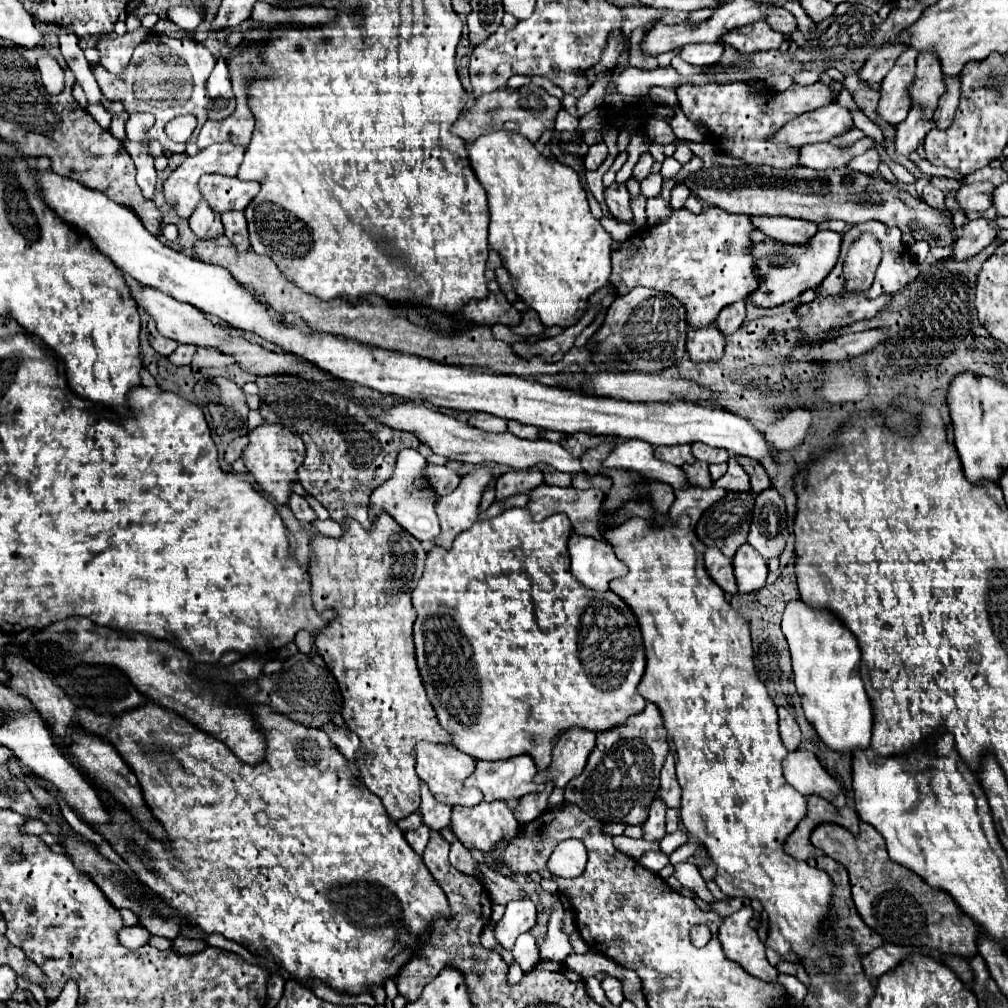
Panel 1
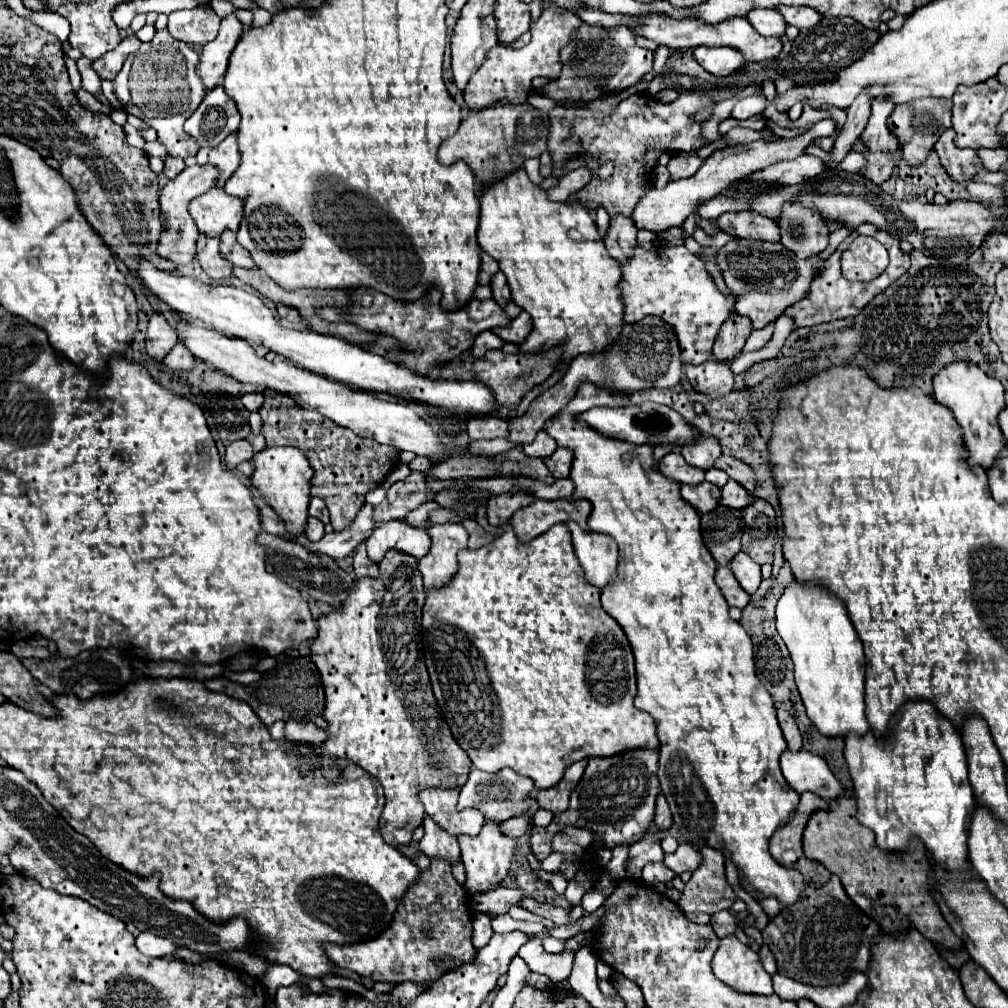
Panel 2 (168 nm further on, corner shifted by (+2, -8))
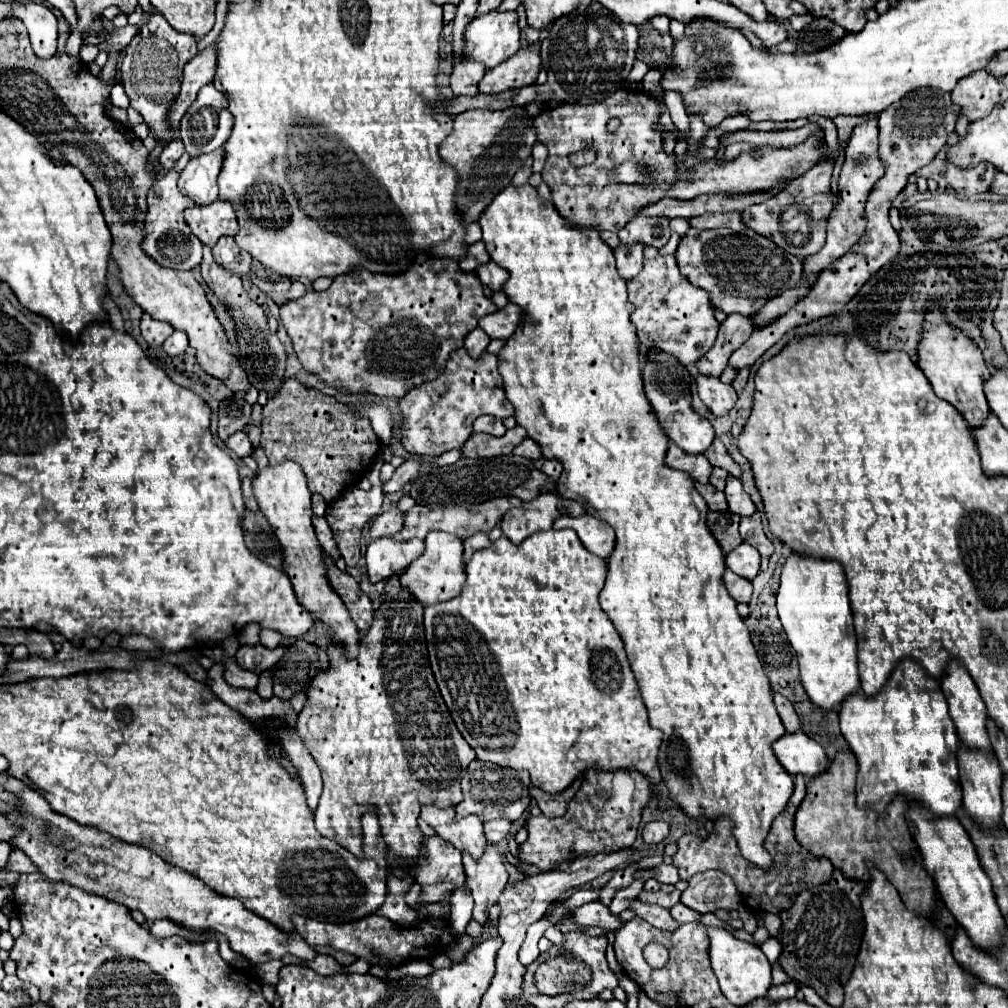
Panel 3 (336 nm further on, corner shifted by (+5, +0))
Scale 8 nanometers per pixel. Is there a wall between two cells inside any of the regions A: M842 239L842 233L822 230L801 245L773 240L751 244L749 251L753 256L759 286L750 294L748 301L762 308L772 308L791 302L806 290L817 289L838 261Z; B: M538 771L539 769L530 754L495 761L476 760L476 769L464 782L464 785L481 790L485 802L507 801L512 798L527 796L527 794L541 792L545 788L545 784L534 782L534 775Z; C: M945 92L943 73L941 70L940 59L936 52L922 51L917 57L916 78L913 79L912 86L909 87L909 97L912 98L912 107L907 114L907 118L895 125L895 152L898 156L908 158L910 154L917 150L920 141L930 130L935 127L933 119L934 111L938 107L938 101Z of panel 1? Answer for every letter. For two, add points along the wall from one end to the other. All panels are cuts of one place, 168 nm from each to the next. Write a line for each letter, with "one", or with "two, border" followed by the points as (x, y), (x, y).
A: one
B: one
C: two, border (912, 105), (917, 104), (925, 117), (932, 118)

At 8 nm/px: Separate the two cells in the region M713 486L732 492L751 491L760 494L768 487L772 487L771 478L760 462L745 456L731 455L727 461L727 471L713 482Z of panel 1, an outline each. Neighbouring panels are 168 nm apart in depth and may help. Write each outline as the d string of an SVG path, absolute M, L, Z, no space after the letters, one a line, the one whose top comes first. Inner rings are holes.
M737 455L729 457L726 473L722 478L713 482L713 486L729 490L729 493L751 491L750 478L742 468L742 465L738 463Z
M737 456L738 463L742 465L744 471L748 474L750 478L751 492L755 495L760 494L763 490L766 490L768 487L772 487L771 478L768 477L768 474L763 468L760 462L757 460L752 460L752 458L747 458L745 456Z

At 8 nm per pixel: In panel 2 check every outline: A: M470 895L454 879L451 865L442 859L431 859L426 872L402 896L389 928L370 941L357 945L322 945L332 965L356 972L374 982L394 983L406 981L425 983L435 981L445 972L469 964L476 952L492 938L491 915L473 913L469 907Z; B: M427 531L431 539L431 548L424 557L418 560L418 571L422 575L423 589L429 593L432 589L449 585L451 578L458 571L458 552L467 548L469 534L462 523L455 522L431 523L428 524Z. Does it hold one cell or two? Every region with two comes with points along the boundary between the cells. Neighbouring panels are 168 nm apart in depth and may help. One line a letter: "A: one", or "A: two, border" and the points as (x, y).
A: two, border (473, 913), (471, 942), (477, 950)
B: one

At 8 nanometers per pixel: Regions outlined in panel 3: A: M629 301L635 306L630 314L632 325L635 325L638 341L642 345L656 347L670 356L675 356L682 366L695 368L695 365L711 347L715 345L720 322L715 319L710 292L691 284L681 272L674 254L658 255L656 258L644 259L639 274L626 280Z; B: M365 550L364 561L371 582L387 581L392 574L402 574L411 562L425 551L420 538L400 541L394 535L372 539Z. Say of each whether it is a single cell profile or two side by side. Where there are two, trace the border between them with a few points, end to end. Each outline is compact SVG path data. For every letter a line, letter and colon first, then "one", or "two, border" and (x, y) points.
A: one
B: one

